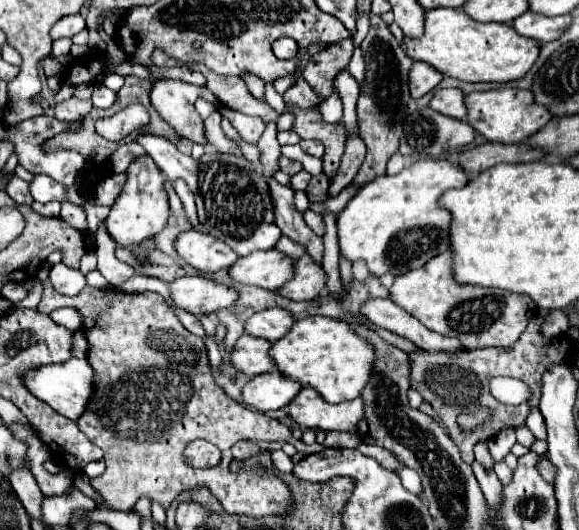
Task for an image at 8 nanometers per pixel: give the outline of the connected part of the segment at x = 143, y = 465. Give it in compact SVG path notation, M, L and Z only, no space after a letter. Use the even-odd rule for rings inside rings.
M44 262L36 272L44 284L38 310L74 308L82 316L84 336L88 340L86 358L96 372L98 390L94 390L94 398L90 398L86 414L82 414L76 424L90 442L96 442L104 450L106 472L92 478L90 484L98 494L102 494L110 508L130 510L142 496L168 508L182 490L208 486L230 514L286 514L290 508L290 490L280 478L259 469L239 474L229 470L233 460L230 448L238 440L270 442L272 430L276 430L274 442L290 443L304 454L316 454L326 448L356 448L362 442L358 432L328 432L324 444L304 444L301 439L294 439L291 431L278 420L228 398L224 390L214 384L202 338L190 334L182 326L160 294L126 294L116 288L86 286L80 294L70 298L54 290L48 280L48 272L48 262ZM196 438L208 440L220 448L220 466L214 470L194 470L184 464L182 450Z

